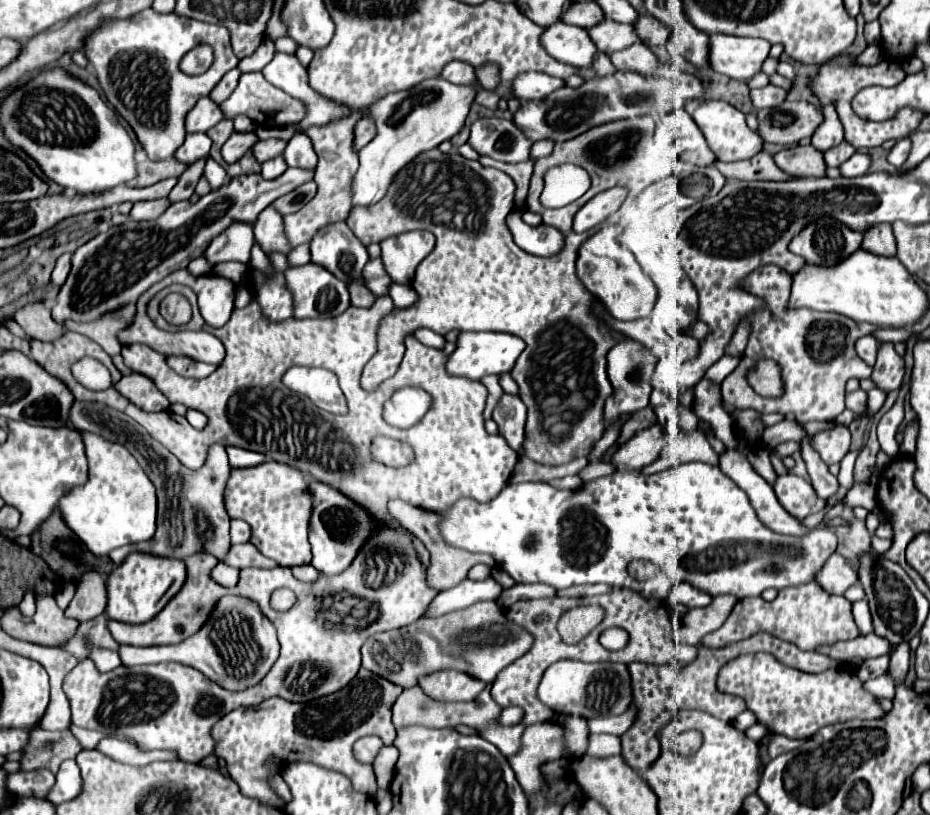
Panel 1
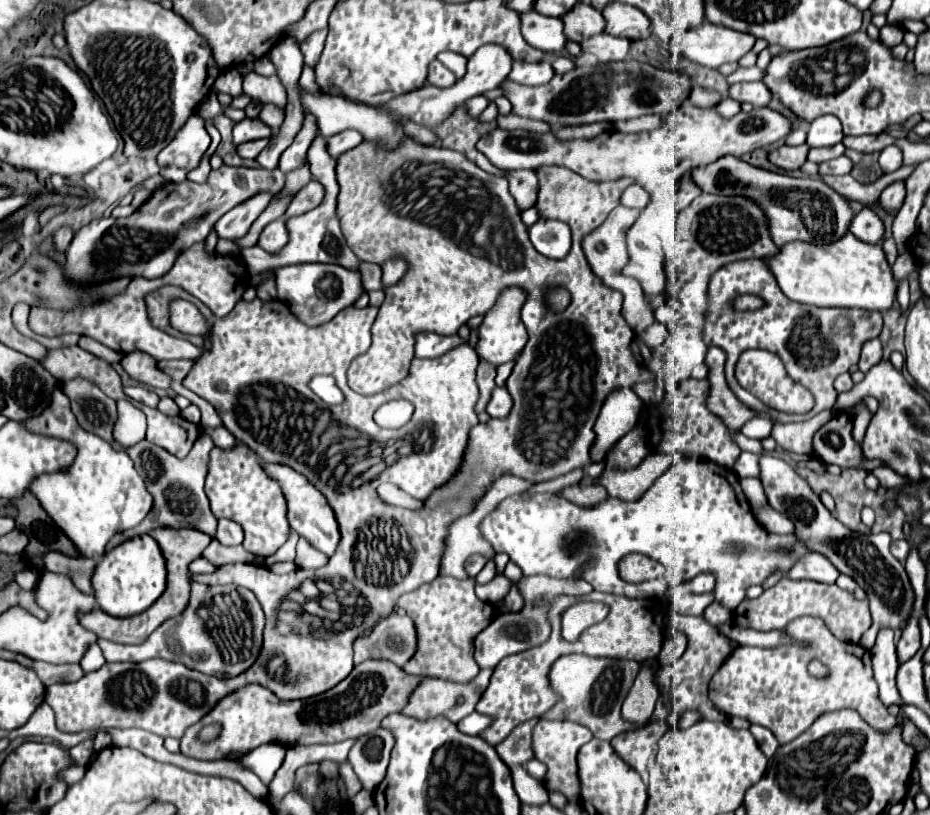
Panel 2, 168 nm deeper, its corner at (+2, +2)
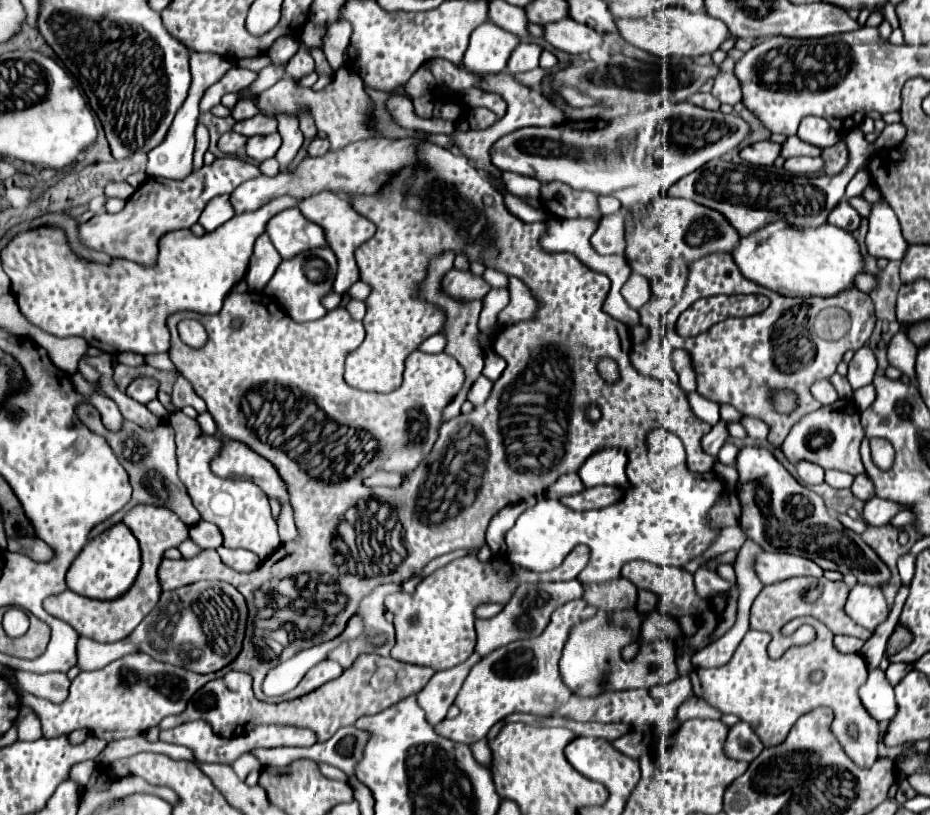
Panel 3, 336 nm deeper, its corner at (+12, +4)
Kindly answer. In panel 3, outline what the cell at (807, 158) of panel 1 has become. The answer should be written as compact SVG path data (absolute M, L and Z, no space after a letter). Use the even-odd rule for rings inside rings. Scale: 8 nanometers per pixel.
M766 140L766 142L756 142L752 146L746 146L740 152L740 156L753 166L768 168L776 162L776 158L780 156L780 150L782 150L780 144Z

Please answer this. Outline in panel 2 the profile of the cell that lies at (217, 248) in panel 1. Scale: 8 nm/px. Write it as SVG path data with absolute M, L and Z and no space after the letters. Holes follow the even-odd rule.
M262 192L262 194L252 196L252 200L244 200L244 204L238 204L236 208L232 208L228 214L224 214L216 222L218 236L228 238L228 240L242 238L248 232L248 228L254 224L254 220L266 210L270 200L272 200L272 194Z

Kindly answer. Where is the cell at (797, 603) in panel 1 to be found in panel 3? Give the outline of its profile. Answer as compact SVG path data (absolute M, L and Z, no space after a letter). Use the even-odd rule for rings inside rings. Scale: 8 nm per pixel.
M788 578L770 586L764 586L756 596L750 608L750 628L778 634L780 628L798 616L814 616L822 624L826 624L834 634L856 636L862 640L870 638L870 632L858 626L846 612L844 604L848 600L848 586L844 582L830 582L826 578Z

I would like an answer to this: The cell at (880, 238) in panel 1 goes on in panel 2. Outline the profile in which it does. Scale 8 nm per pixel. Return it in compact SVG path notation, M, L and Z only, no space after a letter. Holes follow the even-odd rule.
M862 208L854 218L848 228L856 238L868 244L878 244L882 234L884 234L884 224L878 218L878 214L872 208Z

